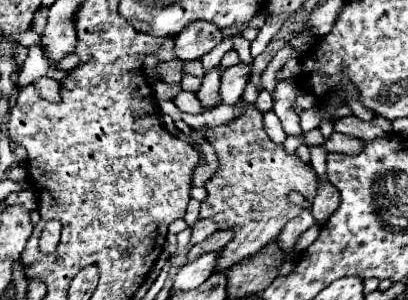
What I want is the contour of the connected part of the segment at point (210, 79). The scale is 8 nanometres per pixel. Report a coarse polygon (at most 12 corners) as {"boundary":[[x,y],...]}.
{"boundary":[[220,66],[204,76],[200,90],[202,104],[214,108],[218,96]]}

